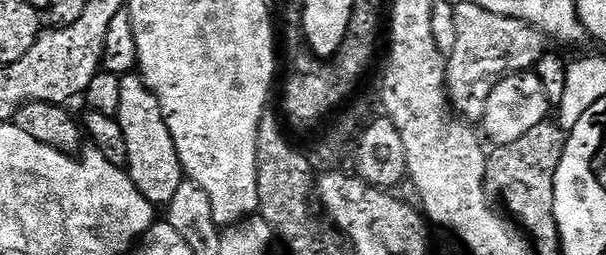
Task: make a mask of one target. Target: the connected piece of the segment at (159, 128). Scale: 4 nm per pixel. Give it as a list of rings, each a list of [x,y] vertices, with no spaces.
[[[138,74],[120,76],[121,106],[117,106],[117,119],[121,126],[121,134],[125,134],[125,150],[127,151],[126,173],[133,186],[150,204],[165,206],[173,202],[173,194],[177,194],[177,186],[185,179],[183,167],[177,158],[177,148],[173,146],[173,136],[169,134],[169,126],[165,126],[165,118],[161,114],[161,102],[145,86],[143,77]]]

